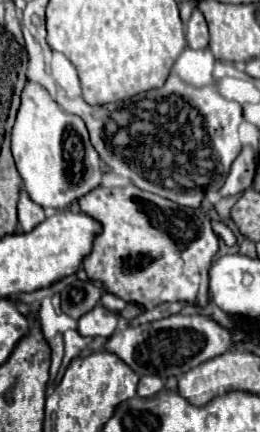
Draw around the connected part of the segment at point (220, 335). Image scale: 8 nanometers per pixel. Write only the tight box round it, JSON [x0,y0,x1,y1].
[103,315,235,379]

